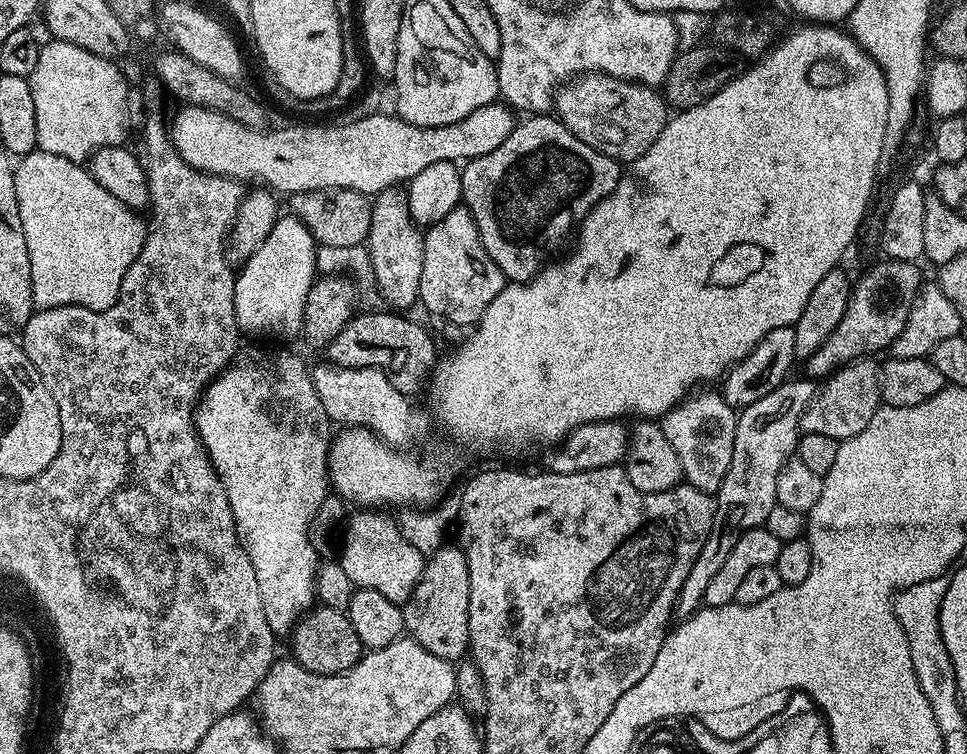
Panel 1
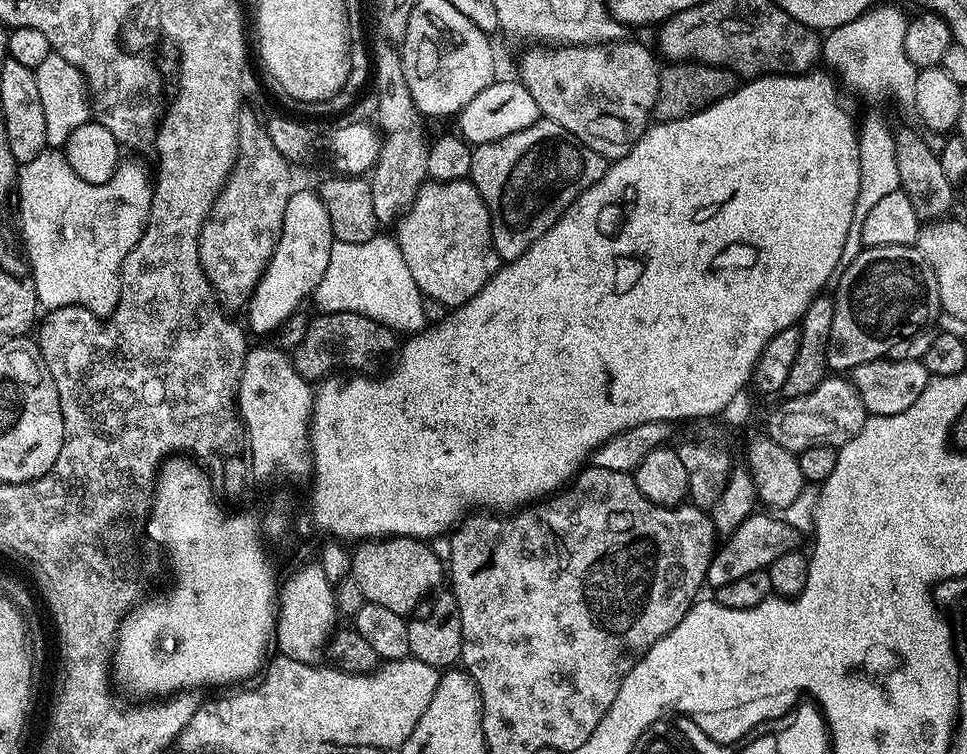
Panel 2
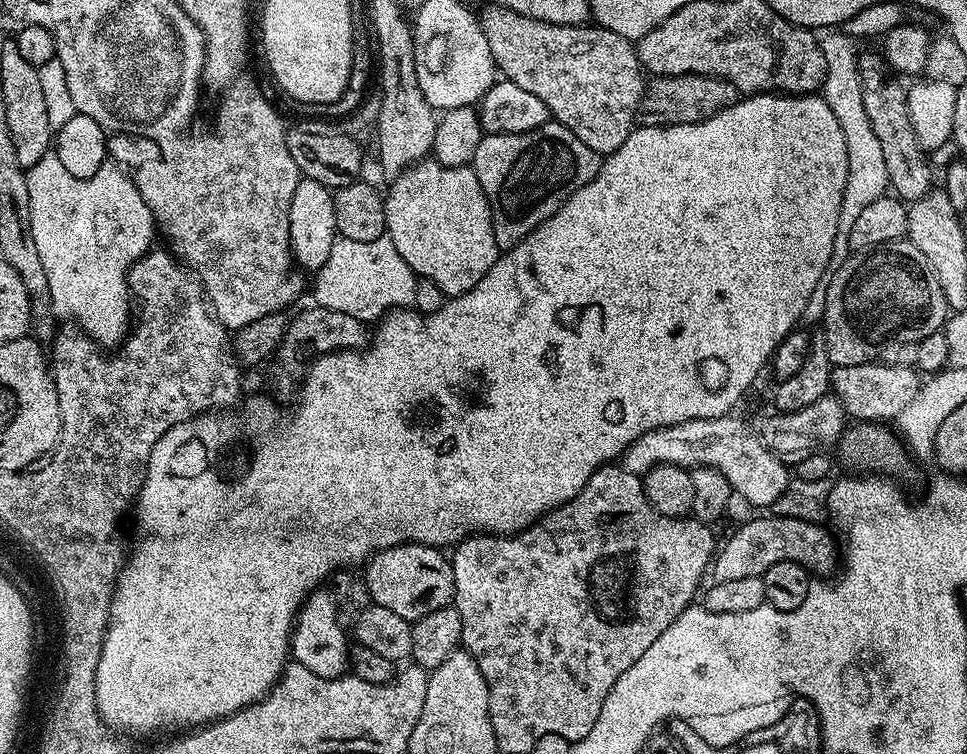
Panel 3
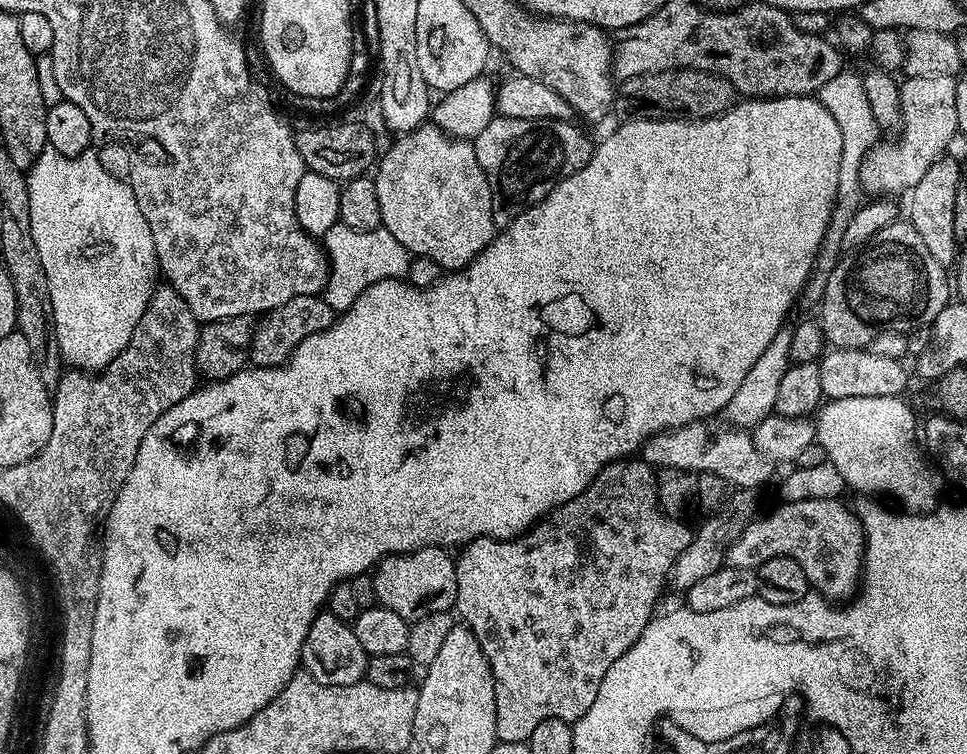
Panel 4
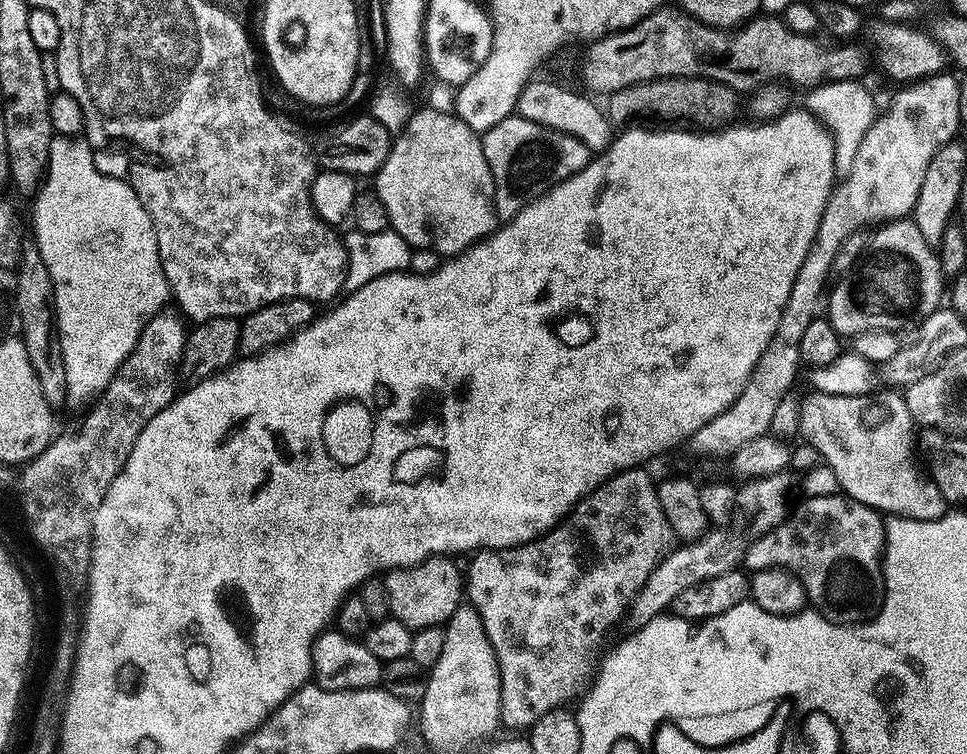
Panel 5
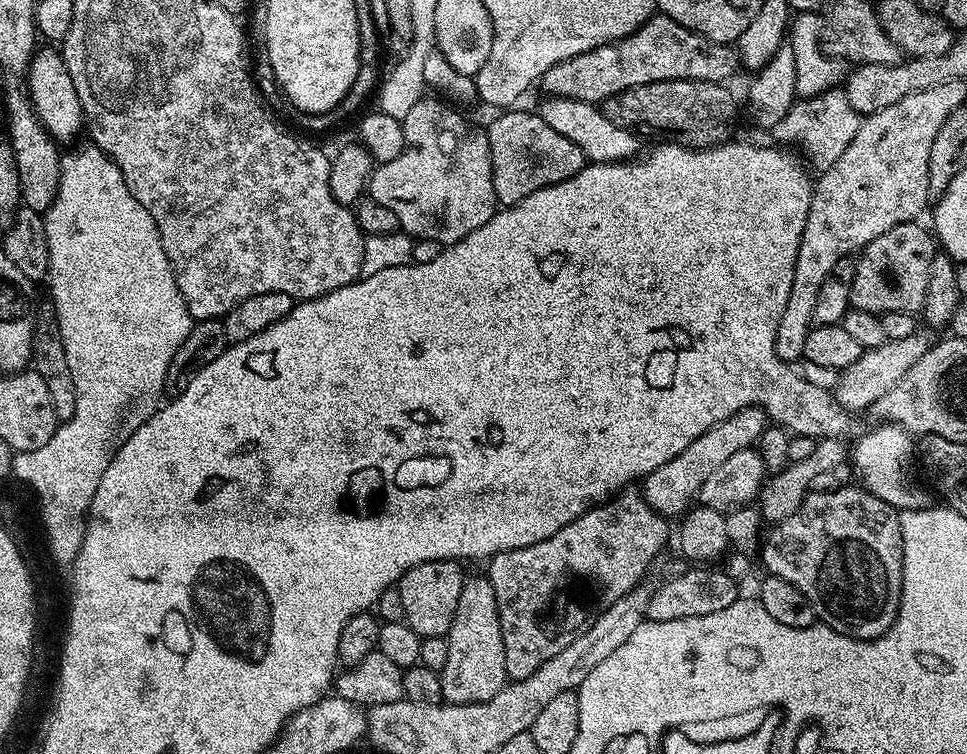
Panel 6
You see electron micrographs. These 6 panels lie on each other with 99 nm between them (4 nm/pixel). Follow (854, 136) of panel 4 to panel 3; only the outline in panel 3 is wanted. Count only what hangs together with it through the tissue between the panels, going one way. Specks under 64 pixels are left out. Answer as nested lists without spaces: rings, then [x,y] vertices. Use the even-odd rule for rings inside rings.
[[[832,30],[828,37],[820,40],[822,54],[826,58],[826,70],[822,85],[822,95],[830,110],[834,110],[834,118],[838,118],[838,126],[842,126],[842,138],[846,138],[846,158],[848,159],[848,177],[846,190],[842,196],[842,210],[838,214],[838,234],[834,238],[834,252],[828,268],[822,274],[821,285],[827,286],[834,274],[846,262],[853,251],[850,242],[850,230],[854,230],[854,222],[874,202],[874,198],[885,195],[889,191],[885,159],[882,156],[881,143],[870,126],[870,118],[866,116],[863,106],[862,82],[860,81],[857,41],[843,30]]]

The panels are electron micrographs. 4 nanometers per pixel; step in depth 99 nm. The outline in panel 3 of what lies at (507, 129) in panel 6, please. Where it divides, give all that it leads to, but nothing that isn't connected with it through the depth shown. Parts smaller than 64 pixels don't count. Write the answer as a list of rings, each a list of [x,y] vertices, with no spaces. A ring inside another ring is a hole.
[[[555,122],[525,132],[481,135],[470,166],[492,211],[496,245],[507,250],[526,239],[563,206],[567,197],[598,175],[601,163],[601,153],[590,150],[582,138]]]

